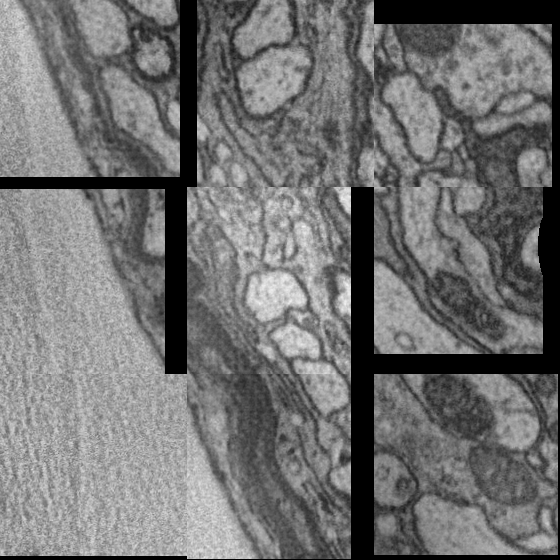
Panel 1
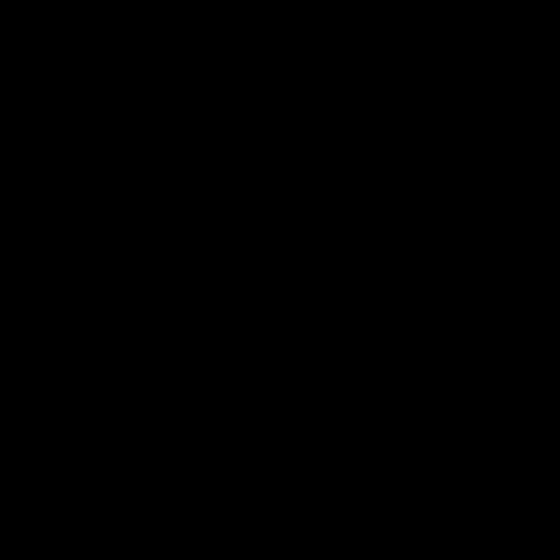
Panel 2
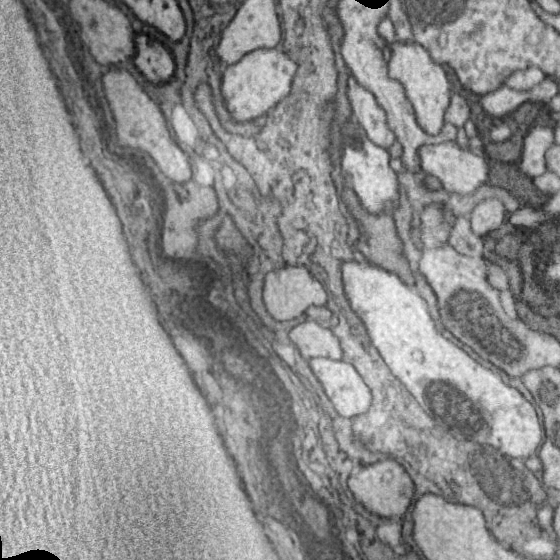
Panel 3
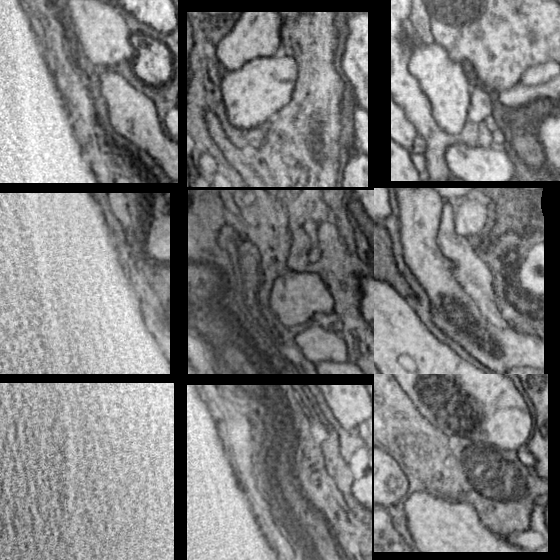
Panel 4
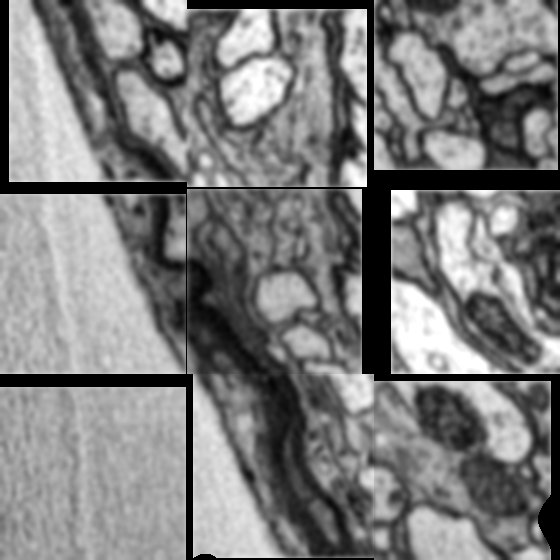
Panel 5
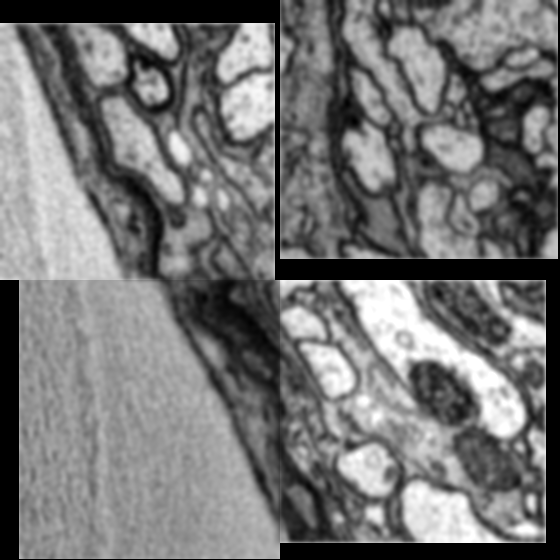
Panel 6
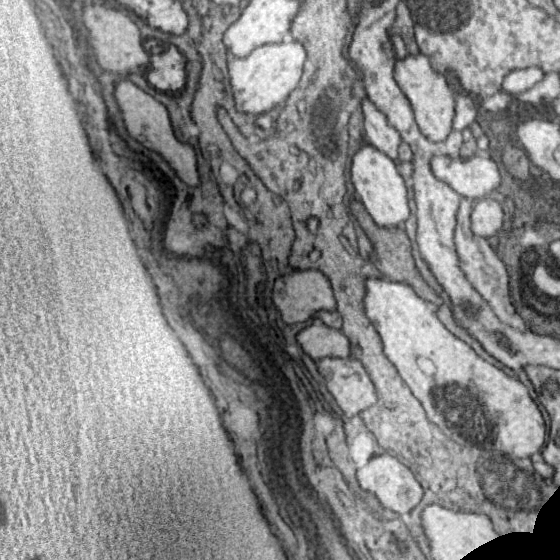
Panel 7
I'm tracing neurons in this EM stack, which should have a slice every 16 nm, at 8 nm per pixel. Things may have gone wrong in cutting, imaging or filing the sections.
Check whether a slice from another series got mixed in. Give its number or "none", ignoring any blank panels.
none

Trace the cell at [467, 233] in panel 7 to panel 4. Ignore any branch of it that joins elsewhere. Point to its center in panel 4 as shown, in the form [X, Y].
[470, 271]

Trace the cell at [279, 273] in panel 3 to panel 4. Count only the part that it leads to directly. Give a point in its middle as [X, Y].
[296, 297]

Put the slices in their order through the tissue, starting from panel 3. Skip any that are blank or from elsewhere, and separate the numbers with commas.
3, 6, 5, 1, 4, 7

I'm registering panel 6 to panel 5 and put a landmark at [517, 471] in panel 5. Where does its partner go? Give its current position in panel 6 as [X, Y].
[513, 447]

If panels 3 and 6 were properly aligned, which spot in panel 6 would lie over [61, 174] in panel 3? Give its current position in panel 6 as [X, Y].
[55, 197]

